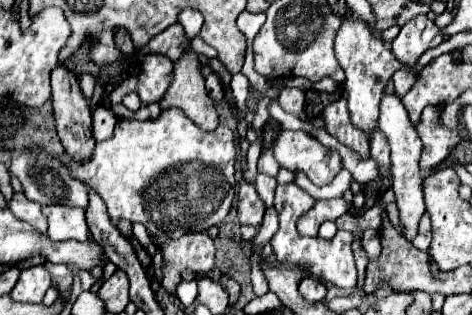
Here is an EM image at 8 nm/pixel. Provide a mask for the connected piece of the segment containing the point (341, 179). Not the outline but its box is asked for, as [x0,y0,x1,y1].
[295,168,353,200]

